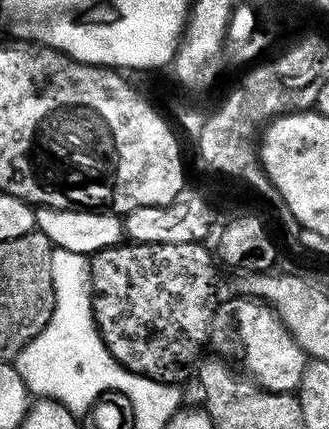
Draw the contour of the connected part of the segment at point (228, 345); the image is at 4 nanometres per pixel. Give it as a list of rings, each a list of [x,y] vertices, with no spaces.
[[[239,294],[232,302],[231,316],[223,311],[216,315],[209,340],[212,345],[215,343],[220,357],[228,356],[229,359],[243,364],[242,371],[254,383],[271,392],[294,393],[309,363],[304,345],[291,335],[279,313],[274,312],[271,305],[243,294]]]

